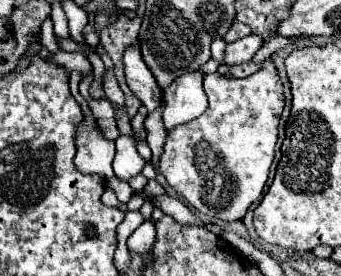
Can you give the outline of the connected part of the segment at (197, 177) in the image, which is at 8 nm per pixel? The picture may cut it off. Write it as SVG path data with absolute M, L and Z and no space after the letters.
M266 58L258 72L248 78L226 78L218 72L206 74L204 90L208 94L208 108L202 116L166 130L166 142L162 146L158 170L166 182L180 194L194 210L208 218L218 220L242 220L248 206L260 198L268 180L268 170L274 160L274 146L278 140L278 122L284 110L284 92L278 70L270 58Z

